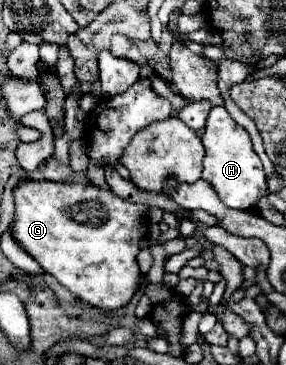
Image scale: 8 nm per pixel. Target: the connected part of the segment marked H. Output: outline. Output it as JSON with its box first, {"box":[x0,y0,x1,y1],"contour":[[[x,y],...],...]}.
{"box":[177,102,268,208],"contour":[[[189,102],[181,110],[177,110],[177,118],[183,120],[189,128],[203,128],[206,122],[205,132],[201,138],[207,152],[203,172],[207,174],[207,182],[215,186],[223,204],[227,204],[229,208],[253,208],[257,199],[268,189],[263,164],[257,152],[253,150],[249,134],[229,116],[225,106],[215,106],[213,110],[211,108],[211,102]]]}

